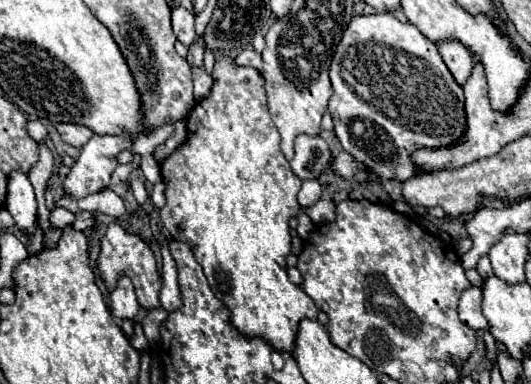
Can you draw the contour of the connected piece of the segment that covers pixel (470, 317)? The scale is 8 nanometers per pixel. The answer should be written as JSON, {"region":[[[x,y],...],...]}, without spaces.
{"region":[[[470,286],[470,288],[466,288],[466,292],[462,292],[460,304],[458,304],[458,314],[460,314],[460,320],[474,330],[488,328],[488,322],[482,316],[480,304],[482,304],[482,286]]]}

